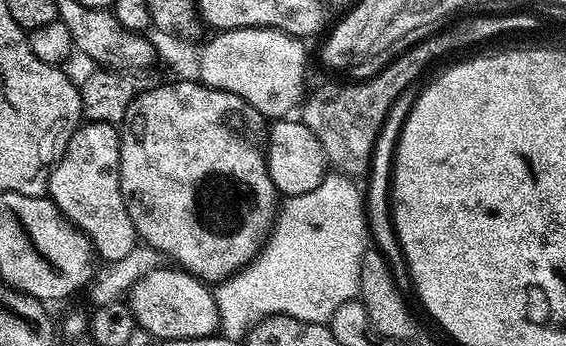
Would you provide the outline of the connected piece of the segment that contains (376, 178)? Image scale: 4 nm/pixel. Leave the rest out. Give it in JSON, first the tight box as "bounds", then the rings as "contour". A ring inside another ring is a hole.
{"bounds":[367,82,423,289],"contour":[[[420,82],[407,85],[403,93],[391,105],[389,115],[385,118],[385,124],[381,126],[381,134],[377,137],[377,148],[373,150],[373,162],[371,164],[371,174],[369,179],[369,191],[367,187],[367,222],[372,242],[376,250],[385,256],[389,263],[389,268],[393,274],[393,280],[397,282],[398,287],[405,289],[410,286],[409,266],[405,260],[405,254],[401,252],[401,244],[397,241],[397,229],[393,225],[391,214],[391,168],[395,158],[395,148],[397,140],[401,138],[401,129],[405,125],[406,119],[412,113],[418,97],[423,90]],[[373,175],[373,176],[372,176]],[[377,242],[377,243],[376,243]]]}

